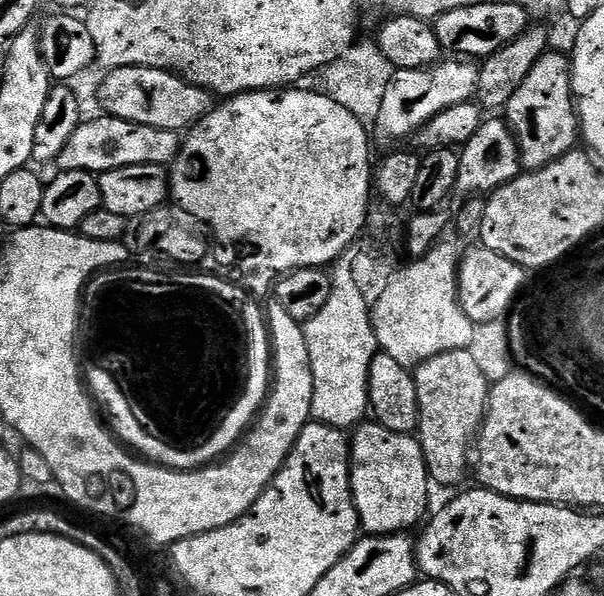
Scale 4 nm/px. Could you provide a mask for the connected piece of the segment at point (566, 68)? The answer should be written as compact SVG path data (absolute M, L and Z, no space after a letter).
M545 53L529 68L529 76L525 76L521 88L507 101L505 121L515 133L519 161L527 170L539 170L576 149L581 138L579 115L575 112L571 64L566 53Z

